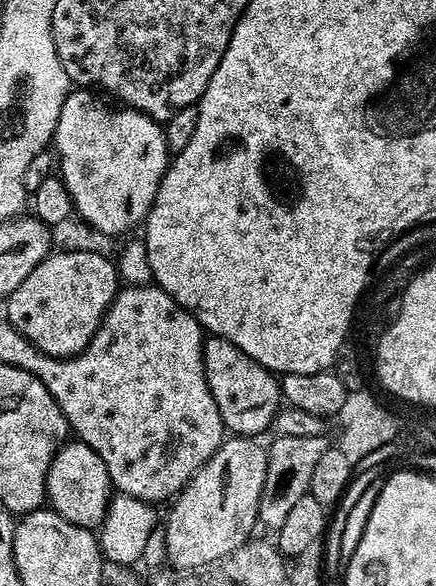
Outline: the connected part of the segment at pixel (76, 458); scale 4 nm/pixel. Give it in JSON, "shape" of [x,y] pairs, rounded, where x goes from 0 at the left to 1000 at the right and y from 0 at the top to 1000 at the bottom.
{"shape":[[[170,749],[142,758],[112,797],[103,845],[110,865],[154,884],[154,891],[183,901],[229,903],[255,852],[255,828],[236,782],[227,782],[227,775],[218,775],[218,768],[209,768],[209,761],[188,751]]]}

